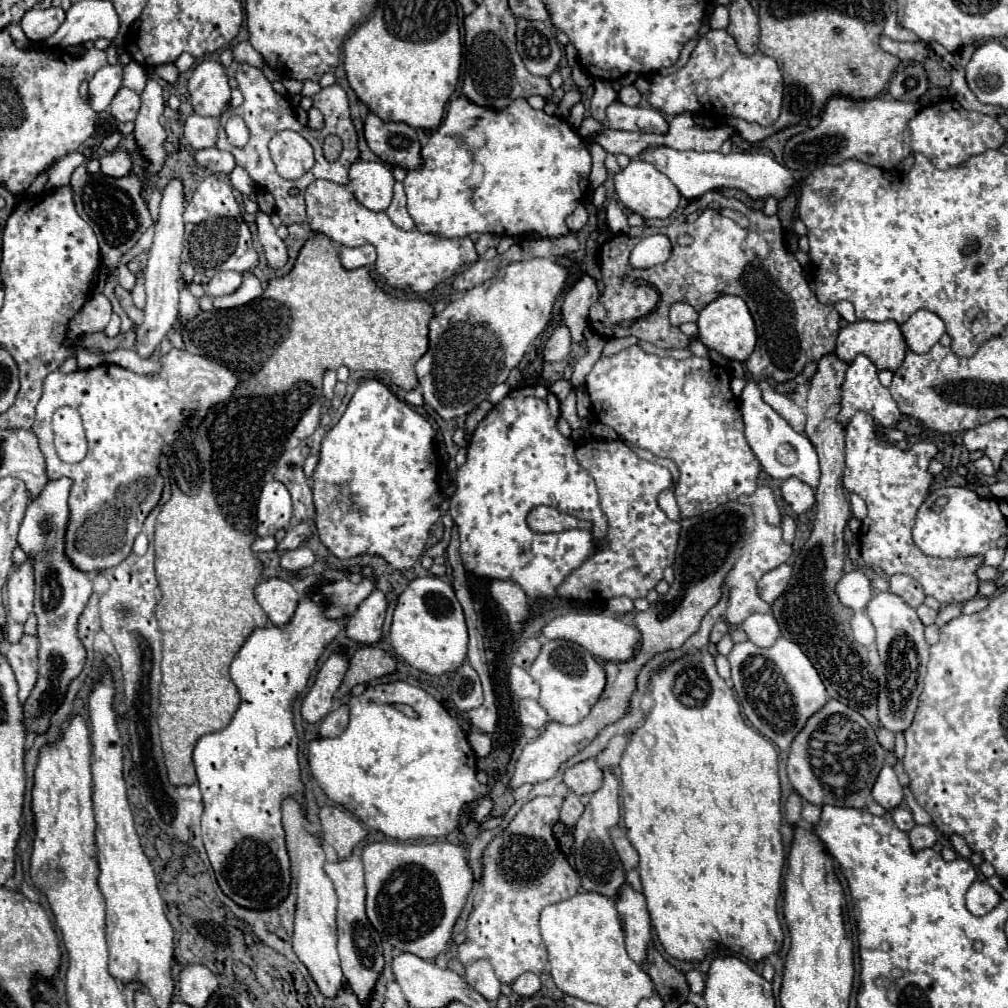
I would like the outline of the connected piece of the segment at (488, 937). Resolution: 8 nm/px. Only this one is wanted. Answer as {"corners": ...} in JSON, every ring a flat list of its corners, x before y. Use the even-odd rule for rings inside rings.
{"corners":[[537,796,529,800,511,824,489,842,481,858,481,904,477,908,473,904,471,912,464,906,453,928,453,938,457,934,467,934,467,938,465,935,465,940,459,944,457,958,463,964,471,964,481,958,489,960,495,968,495,976,509,986,523,972,551,975,549,952,545,950,539,934,539,914,545,906,567,900,581,888,579,874,559,850,552,831,559,820,559,808,559,796]]}

